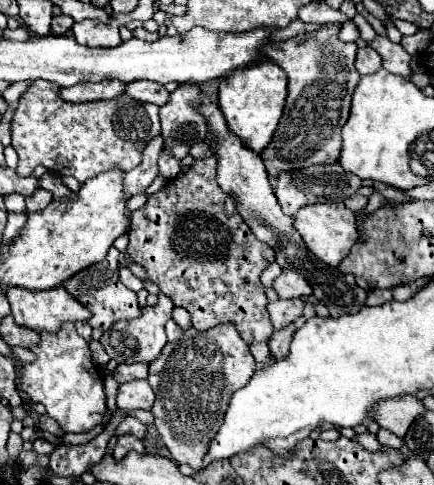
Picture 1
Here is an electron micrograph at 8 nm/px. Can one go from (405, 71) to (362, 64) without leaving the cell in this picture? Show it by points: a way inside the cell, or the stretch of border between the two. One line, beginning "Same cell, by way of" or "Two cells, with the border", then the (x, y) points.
Two cells, with the border (370, 45), (379, 53), (379, 56), (381, 56), (382, 67)

